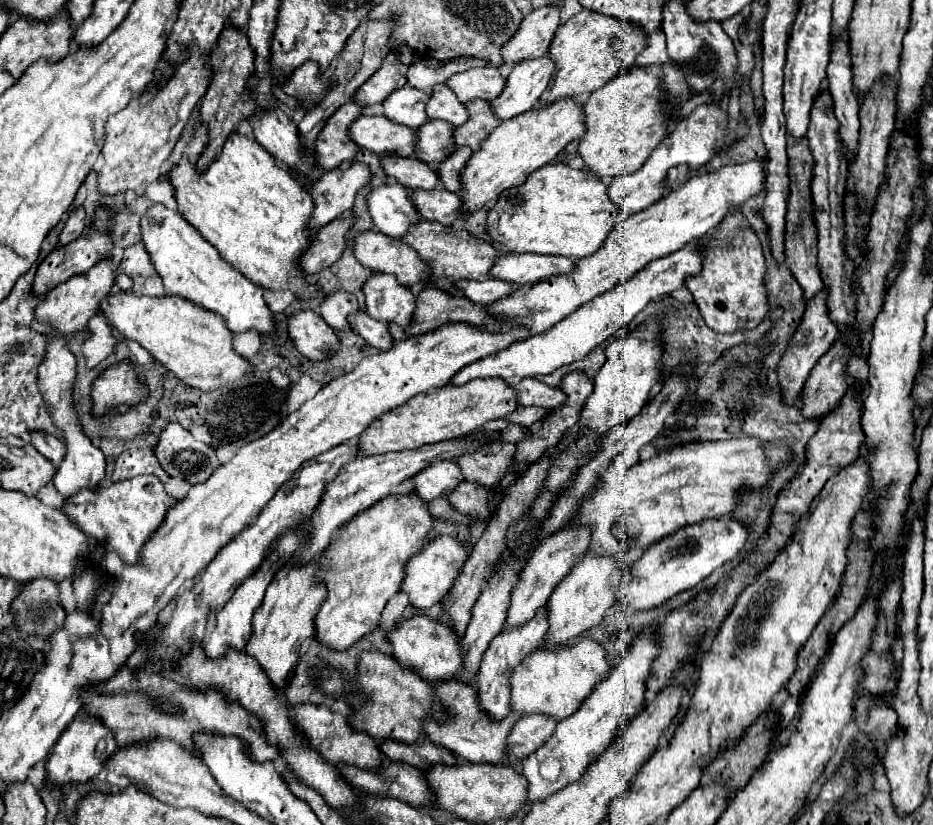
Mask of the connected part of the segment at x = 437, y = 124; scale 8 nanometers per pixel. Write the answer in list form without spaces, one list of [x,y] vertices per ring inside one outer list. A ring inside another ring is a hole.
[[[428,120],[416,132],[416,138],[416,156],[432,168],[438,168],[456,150],[454,126],[444,120]]]

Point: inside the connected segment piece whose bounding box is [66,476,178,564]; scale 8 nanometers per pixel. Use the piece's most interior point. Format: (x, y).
(124, 517)

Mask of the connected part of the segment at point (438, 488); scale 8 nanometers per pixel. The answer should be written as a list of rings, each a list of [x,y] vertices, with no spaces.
[[[440,462],[424,468],[424,472],[416,474],[414,490],[424,500],[434,500],[440,496],[448,496],[460,482],[464,482],[464,474],[454,462]]]

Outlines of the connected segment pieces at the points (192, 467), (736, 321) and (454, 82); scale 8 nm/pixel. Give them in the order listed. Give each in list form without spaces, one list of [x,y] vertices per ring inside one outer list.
[[[170,424],[162,434],[158,448],[158,460],[162,468],[176,478],[186,480],[188,484],[200,484],[212,476],[216,466],[222,462],[216,456],[216,448],[204,442],[198,442],[192,434],[186,434],[180,424]]]
[[[736,212],[736,216],[728,216],[728,220],[724,220],[714,234],[703,236],[699,242],[704,248],[704,272],[688,278],[686,288],[692,292],[706,326],[720,334],[756,328],[770,310],[766,290],[766,258],[758,236],[744,216]]]
[[[486,66],[472,68],[468,72],[462,72],[460,76],[452,76],[452,80],[448,80],[448,86],[456,92],[460,102],[470,102],[478,98],[496,100],[506,86],[506,78],[500,74],[498,68]]]

